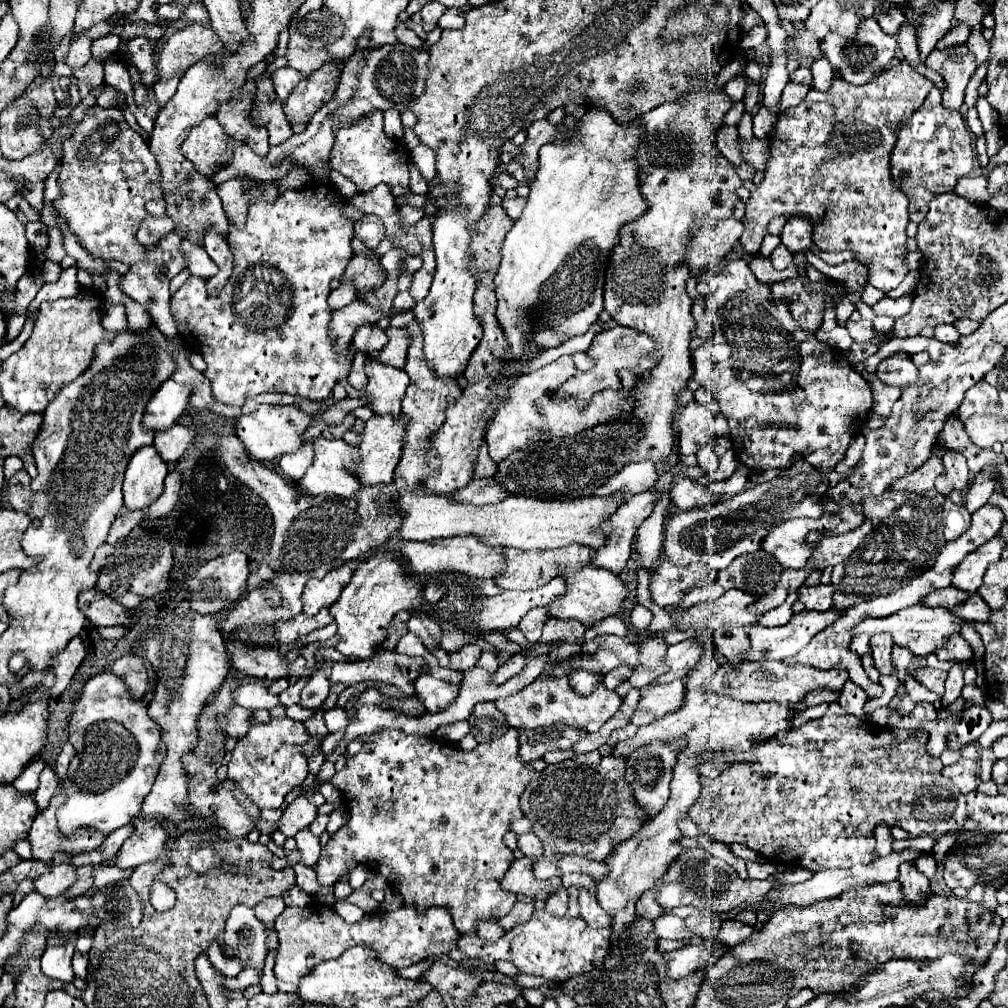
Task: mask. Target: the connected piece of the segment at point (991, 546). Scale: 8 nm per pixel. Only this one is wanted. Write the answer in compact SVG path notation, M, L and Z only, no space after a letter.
M997 534L991 539L991 542L983 544L975 552L971 552L971 556L967 556L967 560L963 560L963 564L959 564L959 568L955 568L951 584L957 588L975 592L983 584L987 566L1001 560L1003 548L1005 548L1005 542Z

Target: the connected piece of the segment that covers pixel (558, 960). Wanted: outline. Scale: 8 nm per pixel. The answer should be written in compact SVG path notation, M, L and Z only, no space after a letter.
M535 910L525 924L515 926L495 942L485 942L477 934L475 936L467 934L459 938L457 946L465 956L475 958L485 966L493 966L495 960L509 960L527 974L541 976L551 982L565 982L571 976L591 970L603 962L603 956L607 954L609 948L609 936L611 936L611 926L589 928L581 916L555 918L547 910Z

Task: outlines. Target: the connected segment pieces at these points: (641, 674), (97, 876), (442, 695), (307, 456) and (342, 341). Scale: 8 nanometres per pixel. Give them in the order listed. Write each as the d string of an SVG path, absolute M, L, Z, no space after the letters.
M647 636L639 644L639 660L641 660L641 664L633 670L633 676L627 678L627 682L631 686L649 684L657 676L661 676L665 672L665 666L661 664L661 658L665 656L665 650L667 650L667 644L659 636Z
M97 866L93 872L95 872L95 874L93 874L93 880L95 880L97 886L113 884L113 882L117 882L117 880L121 880L121 878L129 878L129 876L131 876L131 872L121 872L121 870L113 868L113 866L103 866L103 868Z
M423 674L415 680L415 694L419 696L427 712L437 714L455 702L459 694L459 686L439 680L431 674Z
M311 440L303 444L301 450L293 452L293 454L285 454L279 462L279 468L281 468L281 474L285 478L291 478L291 480L299 480L303 476L303 472L311 466L311 460L313 460L313 446L311 446Z
M355 300L349 306L333 312L331 334L335 336L335 340L339 340L339 348L343 348L343 352L347 352L351 346L351 336L355 334L355 330L359 326L377 324L383 316L391 316L391 314L393 314L393 310L377 310L363 300Z

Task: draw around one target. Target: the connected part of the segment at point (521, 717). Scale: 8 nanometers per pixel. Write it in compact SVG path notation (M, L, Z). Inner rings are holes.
M567 676L561 678L539 678L531 682L527 688L519 690L517 694L511 694L507 698L495 700L495 706L505 714L509 726L517 730L527 730L527 728L539 728L539 726L551 726L557 722L563 722L565 726L571 728L583 728L587 732L597 732L621 706L621 698L617 692L611 692L599 682L599 688L591 696L577 696L567 682Z

